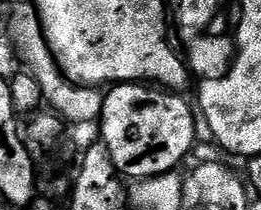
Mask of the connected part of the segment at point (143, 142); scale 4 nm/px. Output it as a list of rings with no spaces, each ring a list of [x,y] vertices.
[[[121,82],[112,85],[104,93],[103,111],[99,113],[97,129],[103,133],[101,135],[103,147],[109,152],[113,164],[124,179],[156,178],[180,169],[178,166],[186,160],[187,153],[195,146],[195,118],[197,122],[196,111],[193,106],[191,111],[190,104],[183,97],[184,95],[179,92],[137,82]]]

